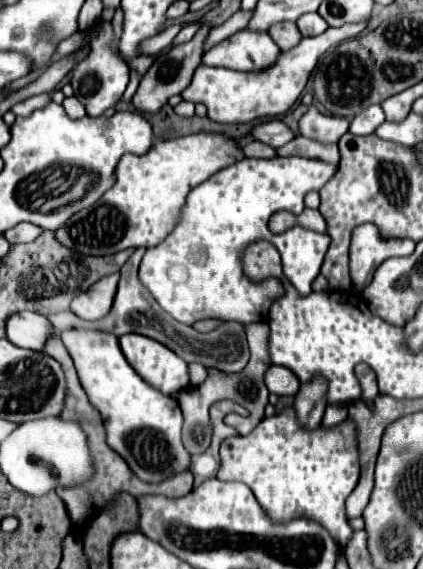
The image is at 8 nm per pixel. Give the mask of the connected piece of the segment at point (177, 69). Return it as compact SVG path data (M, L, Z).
M201 21L199 31L195 33L195 37L193 37L189 43L175 45L175 47L171 47L169 51L163 51L163 53L157 55L157 59L155 59L153 65L151 65L151 69L143 75L137 93L133 95L133 105L135 105L137 109L155 113L155 111L159 111L159 109L167 103L167 99L169 99L171 95L181 93L181 91L191 83L191 77L193 77L195 69L199 67L201 57L203 57L203 53L205 53L203 45L205 45L205 39L207 39L209 31L211 31L211 25L209 25L207 21Z

